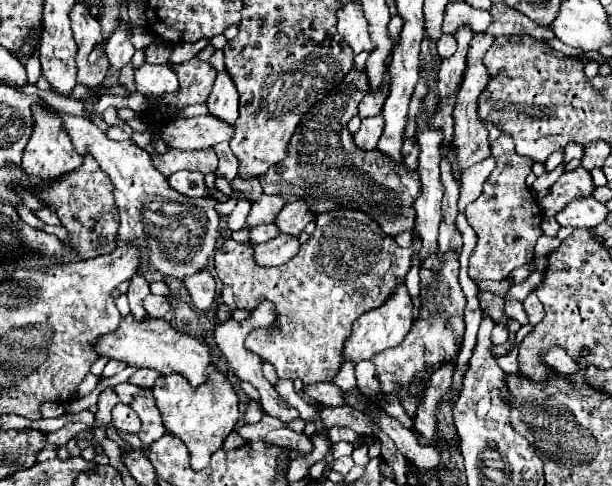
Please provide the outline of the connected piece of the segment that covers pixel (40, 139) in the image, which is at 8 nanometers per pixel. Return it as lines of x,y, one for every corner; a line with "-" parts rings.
33,104
33,118
35,118
35,128
33,128
33,136
23,152
23,172
29,176
27,178
27,188
39,198
39,190
45,184
51,184
55,180
59,180
65,174
75,172
75,168
79,168
83,164
83,156
79,156
73,150
71,138
67,136
67,132
61,128
61,120
57,116
53,116
51,112
47,112
43,106

